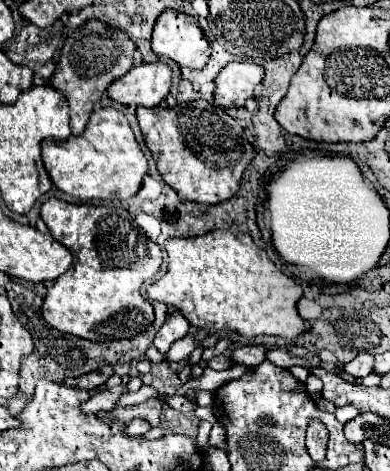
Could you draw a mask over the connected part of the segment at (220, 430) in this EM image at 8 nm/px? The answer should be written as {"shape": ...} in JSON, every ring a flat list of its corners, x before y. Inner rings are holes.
{"shape":[[214,423,212,431,210,431,210,445,226,449,226,431,224,431,224,427,220,423]]}

